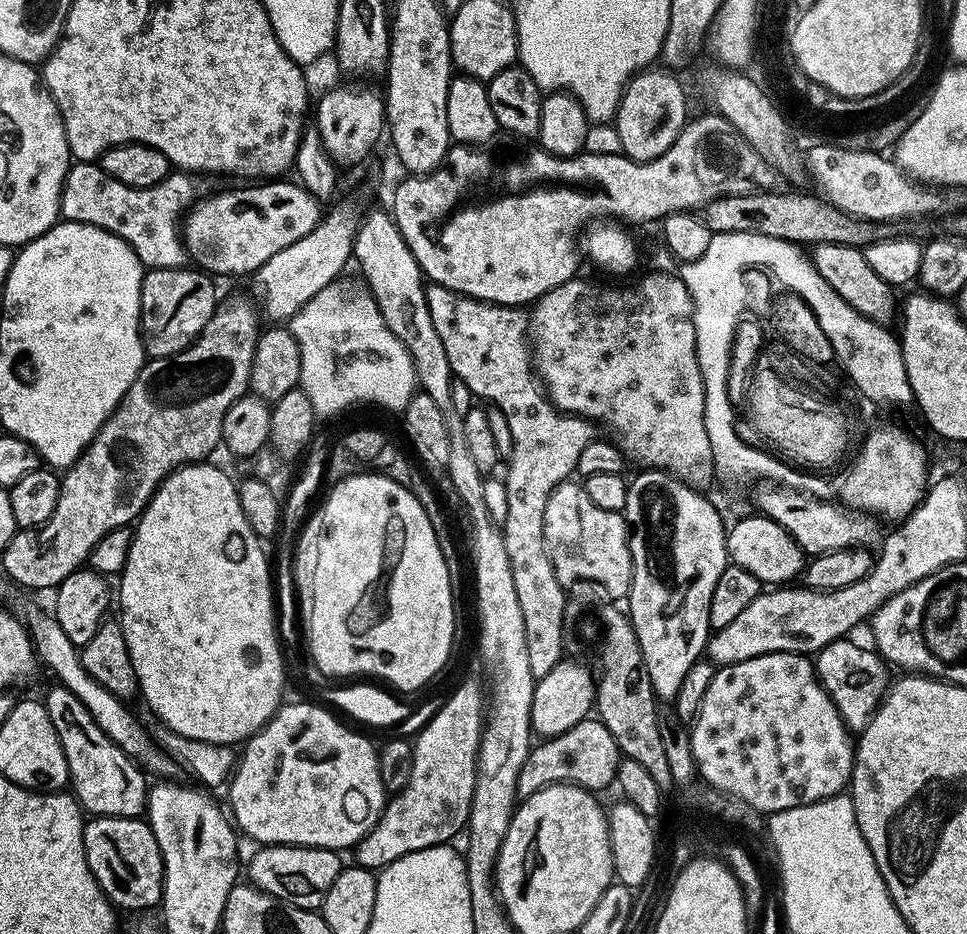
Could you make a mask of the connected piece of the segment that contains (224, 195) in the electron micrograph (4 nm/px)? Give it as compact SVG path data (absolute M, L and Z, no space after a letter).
M276 178L264 182L261 188L234 188L200 200L188 212L182 224L182 244L197 260L199 267L209 274L220 276L244 276L253 274L280 250L306 237L321 221L322 204L299 182L291 184L288 178Z

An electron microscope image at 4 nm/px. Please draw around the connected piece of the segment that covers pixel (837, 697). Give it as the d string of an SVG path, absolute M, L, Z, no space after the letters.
M841 638L830 642L814 656L820 685L830 694L844 725L856 734L863 732L890 687L889 665L879 652L868 648L855 644L852 638Z

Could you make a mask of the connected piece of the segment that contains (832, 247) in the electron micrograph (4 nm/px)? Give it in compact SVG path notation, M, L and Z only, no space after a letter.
M820 243L811 249L810 255L818 274L822 274L822 278L826 278L826 282L830 282L830 290L834 290L834 294L838 294L838 298L842 298L847 304L854 306L854 310L858 310L858 314L870 318L876 324L885 326L891 325L892 319L894 319L893 321L897 319L897 289L874 272L874 268L870 266L870 262L867 262L859 247Z

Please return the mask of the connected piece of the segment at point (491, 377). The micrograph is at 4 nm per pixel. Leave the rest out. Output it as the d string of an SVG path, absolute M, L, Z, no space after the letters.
M434 283L427 285L426 295L430 318L446 350L453 377L466 382L473 397L481 396L489 405L502 410L513 435L513 456L507 459L508 476L503 477L507 511L502 531L525 622L530 673L539 678L550 674L566 652L563 626L566 590L556 580L544 549L546 502L550 502L550 494L554 494L556 487L576 472L578 454L594 439L594 424L583 416L560 411L549 400L544 381L534 371L530 316L523 307L472 300Z

